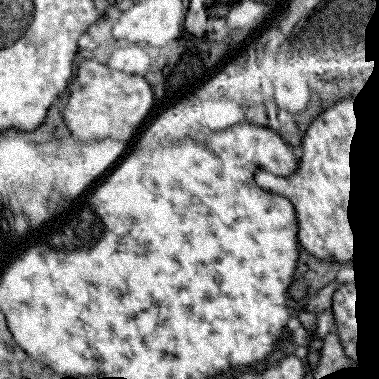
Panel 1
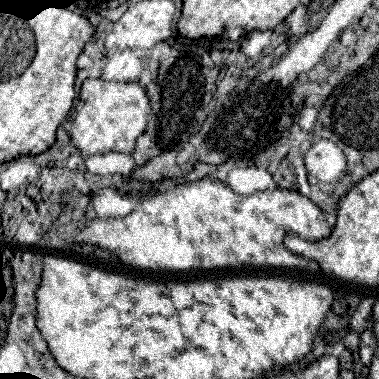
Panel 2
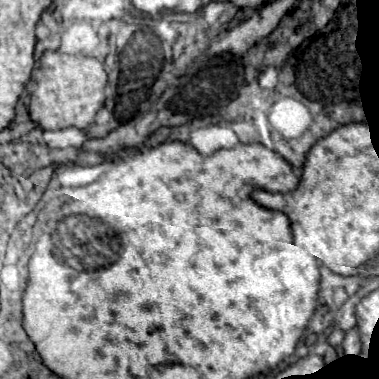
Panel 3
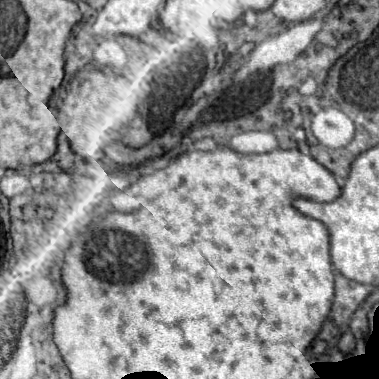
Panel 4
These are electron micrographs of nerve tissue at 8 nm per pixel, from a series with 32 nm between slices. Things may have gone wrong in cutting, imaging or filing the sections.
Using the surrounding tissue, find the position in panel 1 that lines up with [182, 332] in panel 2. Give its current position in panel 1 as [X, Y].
[140, 334]

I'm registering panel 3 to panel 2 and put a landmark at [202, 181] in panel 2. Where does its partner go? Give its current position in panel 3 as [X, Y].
[164, 146]

